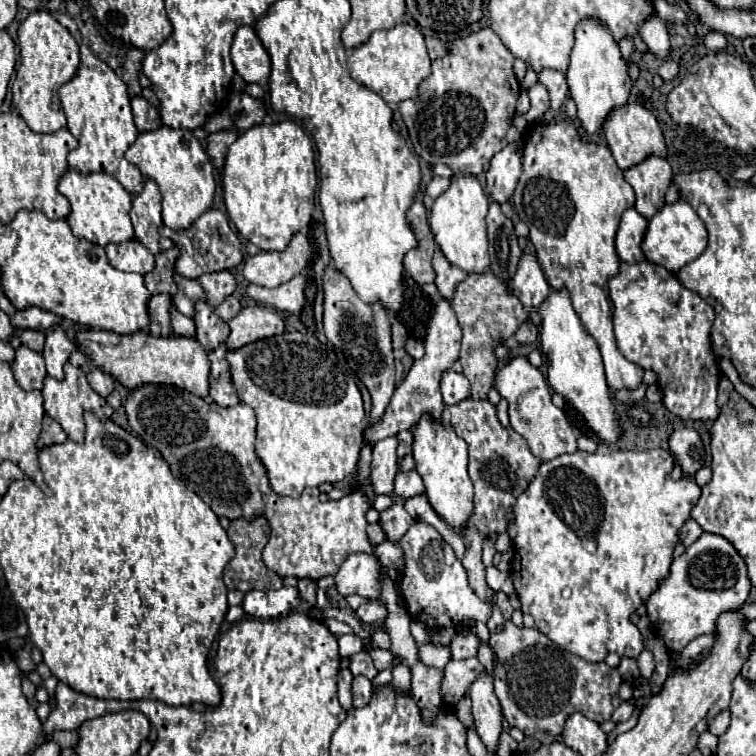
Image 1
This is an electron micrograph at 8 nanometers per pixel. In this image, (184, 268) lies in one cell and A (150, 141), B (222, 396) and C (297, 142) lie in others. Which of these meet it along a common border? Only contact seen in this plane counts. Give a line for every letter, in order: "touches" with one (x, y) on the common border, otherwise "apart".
A: touches (190, 225)
B: apart
C: touches (234, 227)

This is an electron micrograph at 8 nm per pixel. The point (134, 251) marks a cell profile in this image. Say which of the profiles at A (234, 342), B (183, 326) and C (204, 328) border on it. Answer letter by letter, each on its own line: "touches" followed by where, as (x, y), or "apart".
A: apart
B: apart
C: apart

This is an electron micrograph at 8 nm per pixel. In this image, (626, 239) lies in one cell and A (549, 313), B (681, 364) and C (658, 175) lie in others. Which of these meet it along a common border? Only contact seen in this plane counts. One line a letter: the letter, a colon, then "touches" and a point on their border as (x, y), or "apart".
A: apart
B: touches (633, 264)
C: touches (640, 213)

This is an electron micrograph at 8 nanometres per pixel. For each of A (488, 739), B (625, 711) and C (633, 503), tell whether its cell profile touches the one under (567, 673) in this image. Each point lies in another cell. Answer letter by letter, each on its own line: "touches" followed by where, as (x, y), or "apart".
A: touches (497, 696)
B: touches (612, 711)
C: touches (564, 649)

